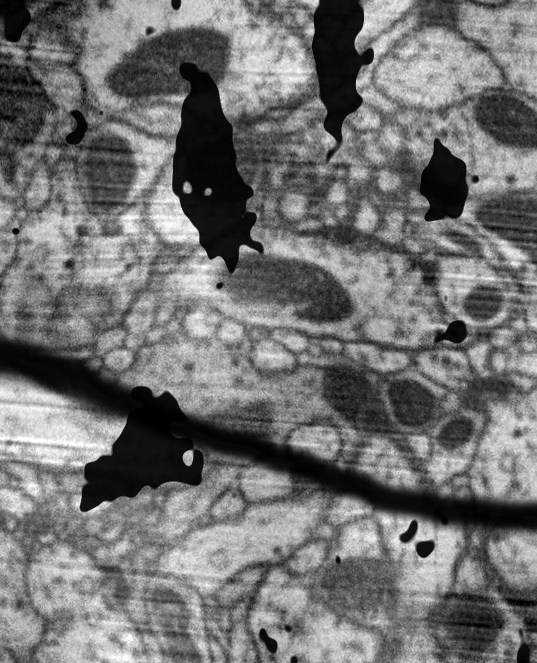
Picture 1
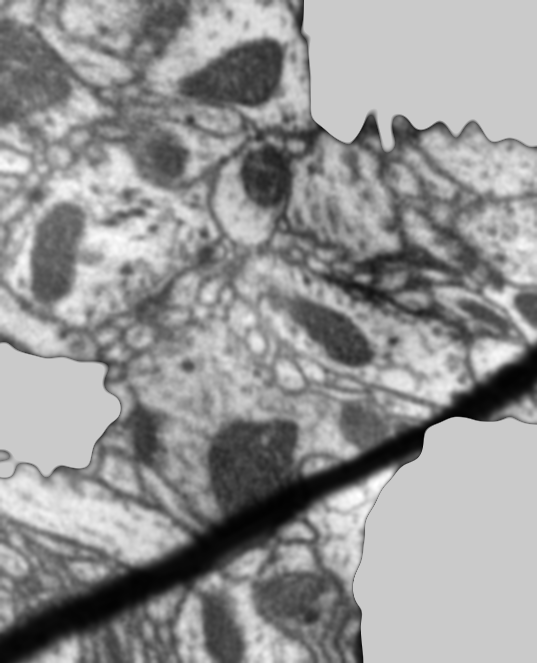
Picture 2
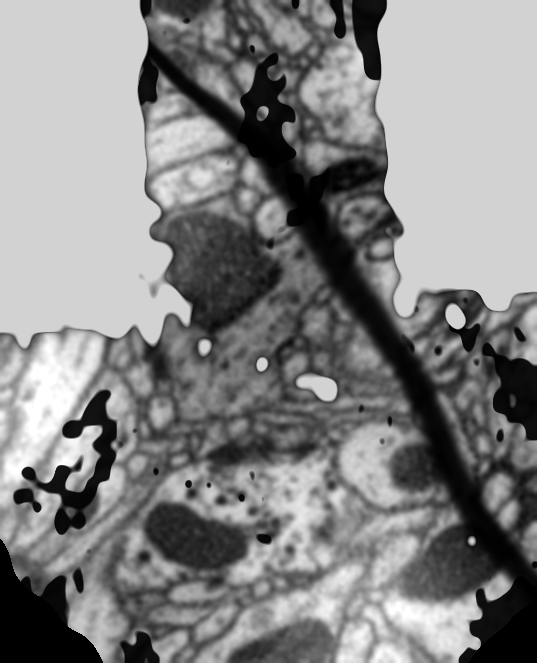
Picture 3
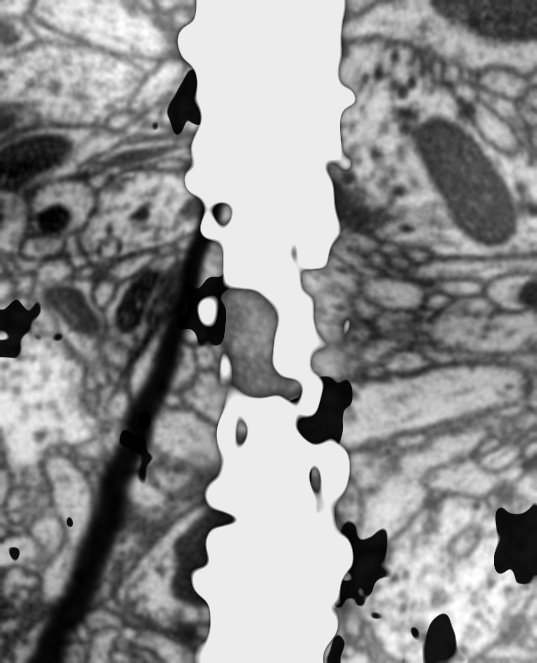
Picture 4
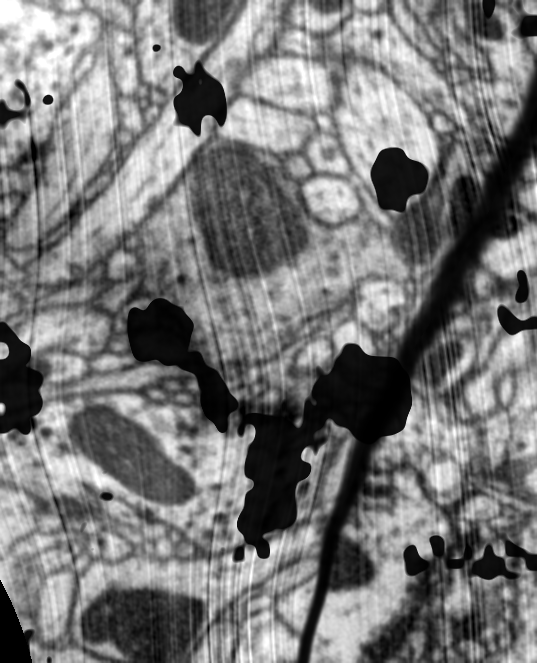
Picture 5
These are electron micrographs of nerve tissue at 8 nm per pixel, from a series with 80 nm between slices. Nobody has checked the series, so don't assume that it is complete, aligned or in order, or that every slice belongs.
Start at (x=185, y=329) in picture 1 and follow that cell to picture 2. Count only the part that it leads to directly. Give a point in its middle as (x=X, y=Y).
(x=238, y=318)

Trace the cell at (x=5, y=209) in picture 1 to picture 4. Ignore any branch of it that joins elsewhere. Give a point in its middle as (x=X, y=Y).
(x=506, y=83)

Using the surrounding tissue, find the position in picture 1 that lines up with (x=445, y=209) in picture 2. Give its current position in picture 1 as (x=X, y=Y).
(x=401, y=130)

